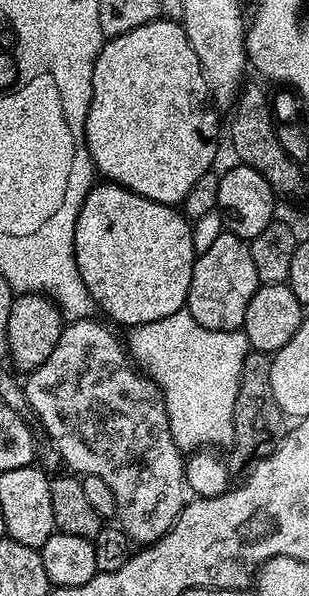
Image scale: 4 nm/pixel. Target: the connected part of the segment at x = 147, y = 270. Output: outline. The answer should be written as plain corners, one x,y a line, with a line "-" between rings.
109,182
95,183
90,189
76,218
74,261
95,305
101,311
103,308
115,325
137,326
156,322
185,309
196,259
194,232
190,228
193,228
191,221
175,205
152,202
124,186

